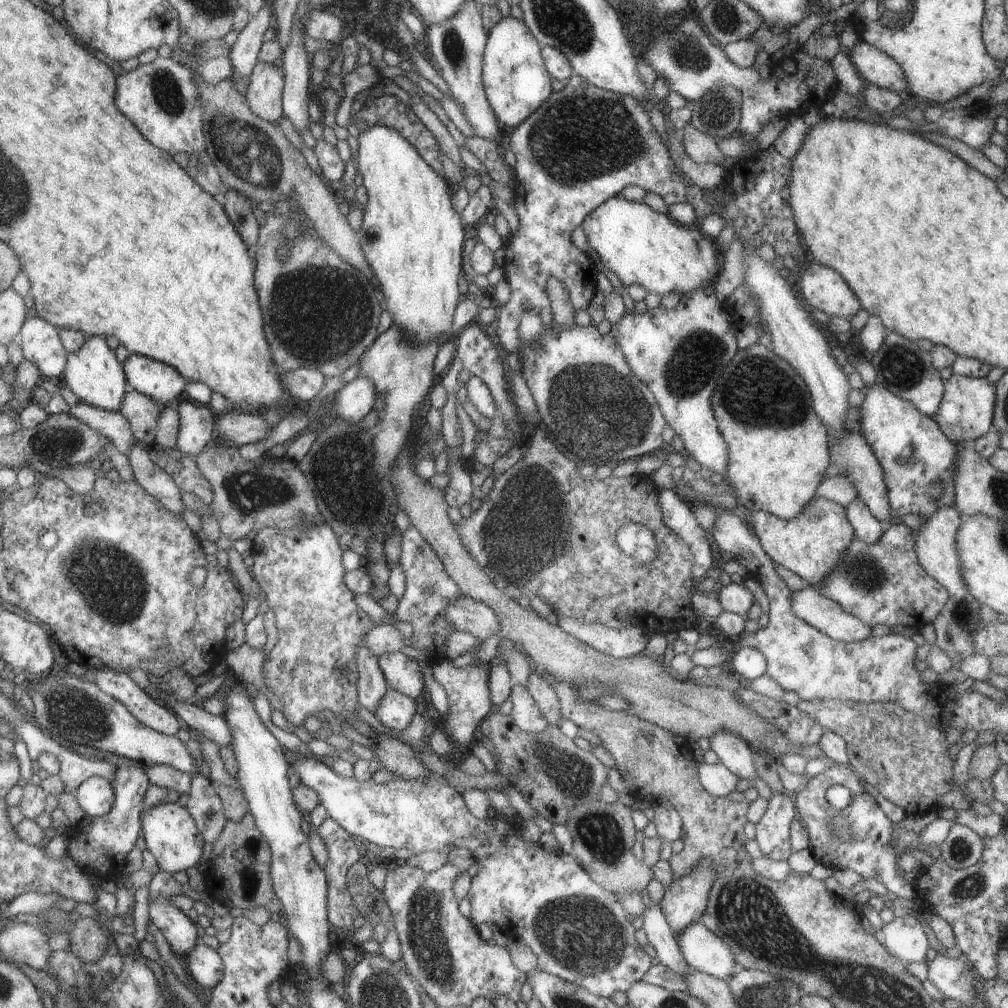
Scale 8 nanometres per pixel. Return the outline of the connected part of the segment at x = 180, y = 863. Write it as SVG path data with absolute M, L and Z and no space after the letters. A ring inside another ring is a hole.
M162 802L140 812L140 827L146 849L153 854L161 871L174 872L195 866L204 840L197 832L189 811L178 803Z

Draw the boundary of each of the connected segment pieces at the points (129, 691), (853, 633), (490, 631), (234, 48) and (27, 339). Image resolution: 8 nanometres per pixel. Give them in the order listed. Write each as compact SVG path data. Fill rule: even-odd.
M98 669L90 674L99 690L118 700L137 721L164 735L175 735L182 723L171 709L154 701L126 673Z
M811 585L793 591L790 594L791 612L800 620L816 628L819 632L826 634L833 640L850 643L853 641L863 640L869 636L870 629L862 620L846 613L835 601L824 597L817 592Z
M463 596L458 599L453 599L450 603L446 604L444 617L452 624L452 628L455 631L469 633L471 636L477 637L481 640L484 640L491 635L497 635L498 638L501 639L501 636L498 634L498 618L495 616L495 613L481 601L476 601L472 598Z
M261 8L238 32L235 42L230 46L228 59L231 63L232 74L228 80L239 94L244 95L246 91L248 78L256 63L259 47L263 44L261 37L269 26L271 15L272 9L269 13L267 8Z
M41 317L23 321L17 342L23 359L37 368L41 378L60 378L66 365L66 350L63 348L57 329Z

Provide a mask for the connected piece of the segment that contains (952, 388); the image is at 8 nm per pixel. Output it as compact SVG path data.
M952 374L944 380L942 399L932 419L952 443L973 442L993 429L992 414L995 399L994 383L987 380L987 377L966 377Z

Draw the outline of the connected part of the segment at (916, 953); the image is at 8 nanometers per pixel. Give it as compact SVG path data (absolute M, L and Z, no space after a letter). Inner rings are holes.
M909 915L894 917L889 923L883 924L880 930L880 941L882 945L901 962L917 962L925 959L925 951L929 948L927 937L923 933L923 928Z

